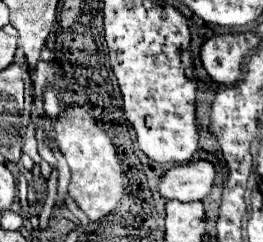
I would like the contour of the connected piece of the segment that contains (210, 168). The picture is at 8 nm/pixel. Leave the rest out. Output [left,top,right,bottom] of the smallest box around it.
[160,160,216,200]

